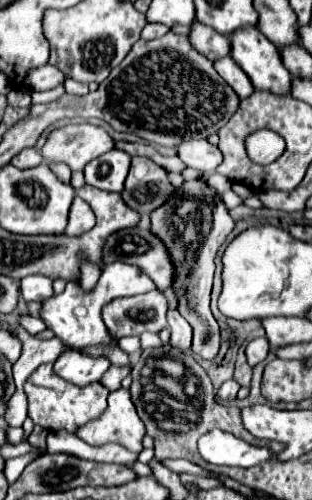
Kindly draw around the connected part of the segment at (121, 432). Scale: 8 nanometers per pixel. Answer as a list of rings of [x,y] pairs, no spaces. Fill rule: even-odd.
[[[119,388],[109,394],[107,410],[93,422],[85,424],[85,430],[79,430],[77,436],[87,444],[121,444],[127,450],[139,454],[143,450],[145,424],[135,412],[129,390]]]

